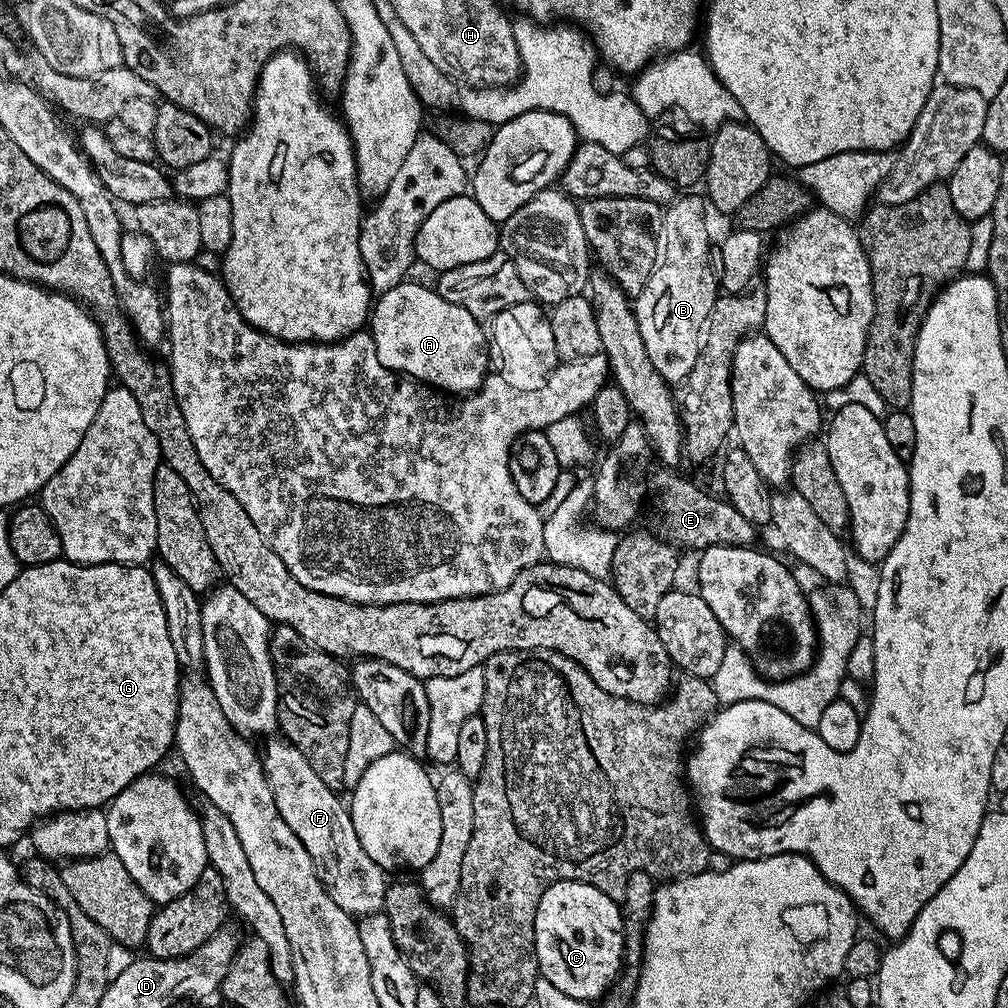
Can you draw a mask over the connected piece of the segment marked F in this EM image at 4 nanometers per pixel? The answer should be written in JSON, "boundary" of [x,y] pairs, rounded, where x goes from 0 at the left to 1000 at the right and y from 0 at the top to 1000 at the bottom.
{"boundary":[[[280,732],[267,736],[260,757],[270,794],[285,819],[304,839],[309,857],[327,891],[350,911],[374,908],[381,901],[383,866],[359,843],[359,835],[355,835],[355,827],[351,827],[346,799],[333,791],[336,790],[334,783],[323,780],[303,750]]]}

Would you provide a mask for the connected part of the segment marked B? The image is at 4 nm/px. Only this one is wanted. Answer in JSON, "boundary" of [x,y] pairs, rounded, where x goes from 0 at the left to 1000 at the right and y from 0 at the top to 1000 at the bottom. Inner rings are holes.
{"boundary":[[[690,192],[672,193],[671,197],[658,207],[655,235],[651,237],[653,261],[645,272],[641,284],[629,298],[631,318],[637,331],[637,339],[641,339],[641,351],[645,351],[649,367],[657,371],[657,375],[664,383],[678,382],[685,367],[688,367],[688,359],[692,359],[694,350],[694,334],[698,331],[704,308],[712,293],[711,271],[707,267],[706,270],[702,267],[702,218],[698,215],[699,199],[694,199],[687,193]]]}

